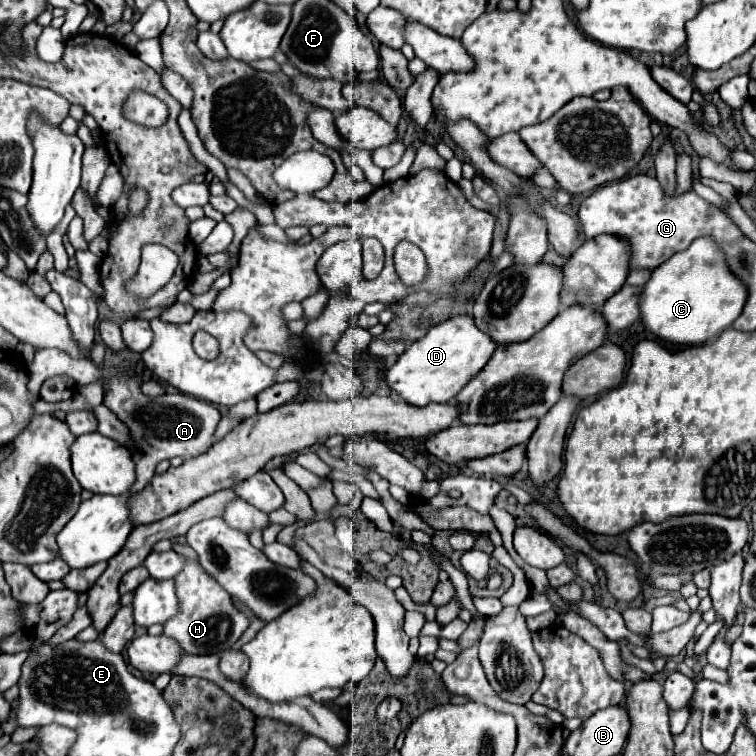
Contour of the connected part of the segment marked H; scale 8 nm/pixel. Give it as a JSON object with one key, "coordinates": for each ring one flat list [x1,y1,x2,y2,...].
{"coordinates":[[186,559,182,573,174,577,174,583,180,611,172,617,172,621,166,621,164,635,176,639,184,653,220,655,222,651,230,649,248,629,248,617,234,607,230,595,200,567,198,559]]}

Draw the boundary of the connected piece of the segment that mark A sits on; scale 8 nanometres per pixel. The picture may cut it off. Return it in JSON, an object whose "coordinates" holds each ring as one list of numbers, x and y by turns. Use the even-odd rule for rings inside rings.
{"coordinates":[[112,367,110,381,104,393,104,405,116,413,118,419,128,427,132,441,132,459,136,463,136,481,130,493,140,493,162,459,172,457,196,457,210,449,214,431,222,419,220,411,206,401,194,399,184,393,170,393,168,397,148,397,142,393,142,377,128,367]]}

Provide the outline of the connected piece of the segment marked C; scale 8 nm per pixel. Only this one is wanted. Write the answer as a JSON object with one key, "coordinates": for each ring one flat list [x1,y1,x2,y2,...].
{"coordinates":[[700,237,692,241,688,249,676,253,674,257,664,261,658,269,654,269,640,299,640,313,646,329,656,333,660,339,674,345,702,345,718,337,724,329,728,329,732,321,738,319,738,313,742,313,744,303,746,303,746,285,742,285,742,281,738,281,736,275,730,273,726,257,722,257,722,251,718,249,718,245,714,245,714,239]]}

